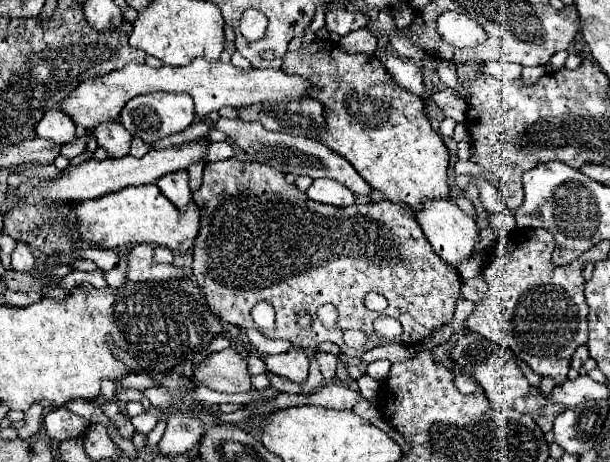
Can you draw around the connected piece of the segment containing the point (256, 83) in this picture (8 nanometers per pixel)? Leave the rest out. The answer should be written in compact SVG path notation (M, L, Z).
M194 58L188 66L162 66L152 68L148 64L128 64L126 68L118 72L110 72L104 76L96 76L90 80L84 80L78 88L74 88L60 104L58 108L74 120L76 126L82 126L84 130L92 130L94 126L116 120L120 116L120 110L126 106L128 100L140 94L148 92L188 92L194 98L196 114L204 118L212 110L220 110L222 106L250 106L258 102L282 102L282 100L296 100L298 96L306 96L310 88L310 82L306 82L300 76L290 76L282 70L264 68L264 70L242 70L234 64L224 62L210 62L206 58Z

